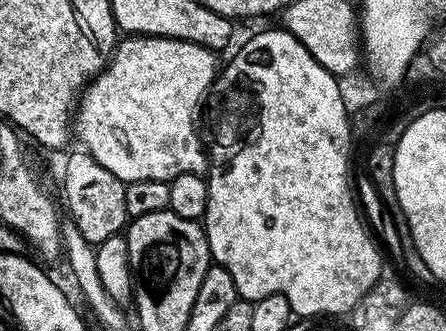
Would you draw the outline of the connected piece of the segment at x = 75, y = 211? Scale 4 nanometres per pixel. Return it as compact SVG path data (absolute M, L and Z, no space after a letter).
M77 149L64 163L64 203L68 206L71 221L82 233L82 237L93 245L98 245L110 237L121 234L129 222L126 213L126 185L118 177L114 177L110 169L98 165L98 161L94 161L92 154L83 149Z

